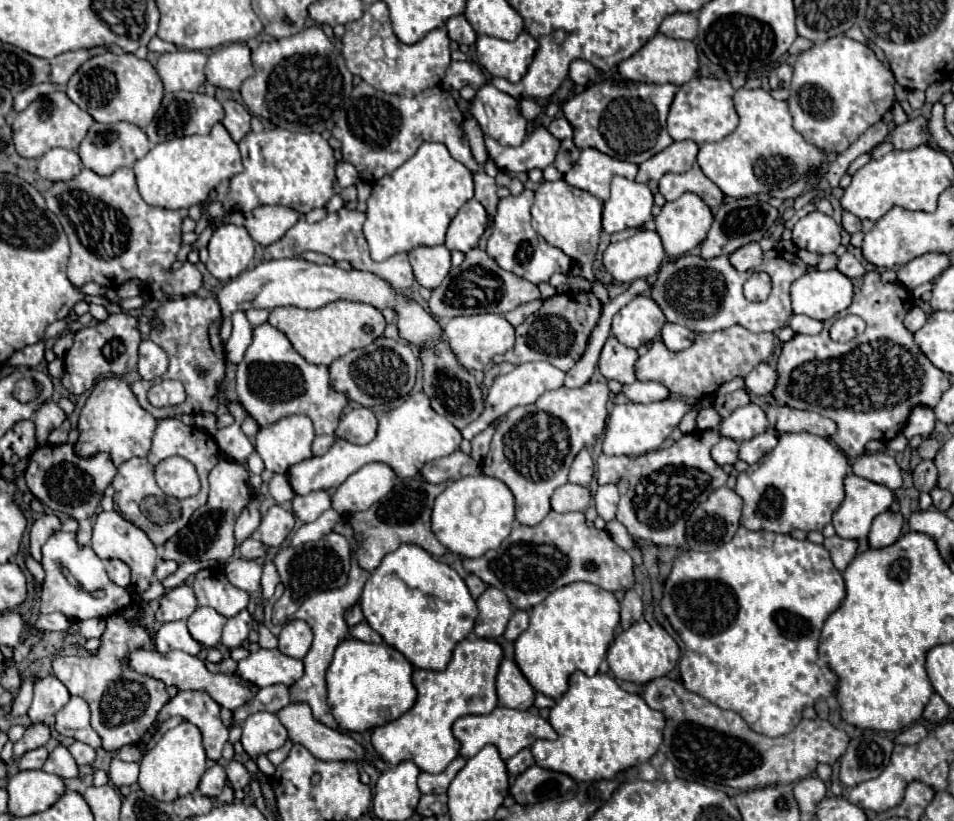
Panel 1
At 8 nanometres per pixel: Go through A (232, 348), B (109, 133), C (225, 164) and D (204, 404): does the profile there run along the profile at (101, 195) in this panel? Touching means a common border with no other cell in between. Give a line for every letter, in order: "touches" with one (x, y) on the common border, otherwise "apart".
A: apart
B: touches (108, 174)
C: touches (146, 202)
D: touches (179, 297)

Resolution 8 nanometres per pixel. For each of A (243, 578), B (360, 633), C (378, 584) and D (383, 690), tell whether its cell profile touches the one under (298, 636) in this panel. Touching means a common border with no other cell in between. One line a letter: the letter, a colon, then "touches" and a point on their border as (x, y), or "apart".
A: apart
B: apart
C: apart
D: apart

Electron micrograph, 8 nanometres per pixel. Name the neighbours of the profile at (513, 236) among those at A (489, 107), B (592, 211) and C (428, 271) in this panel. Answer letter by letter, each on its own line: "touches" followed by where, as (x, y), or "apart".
A: apart
B: touches (545, 239)
C: apart

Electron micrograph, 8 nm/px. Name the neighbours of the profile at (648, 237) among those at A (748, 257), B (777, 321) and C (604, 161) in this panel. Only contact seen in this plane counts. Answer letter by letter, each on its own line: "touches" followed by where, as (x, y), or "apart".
A: apart
B: touches (659, 268)
C: apart

